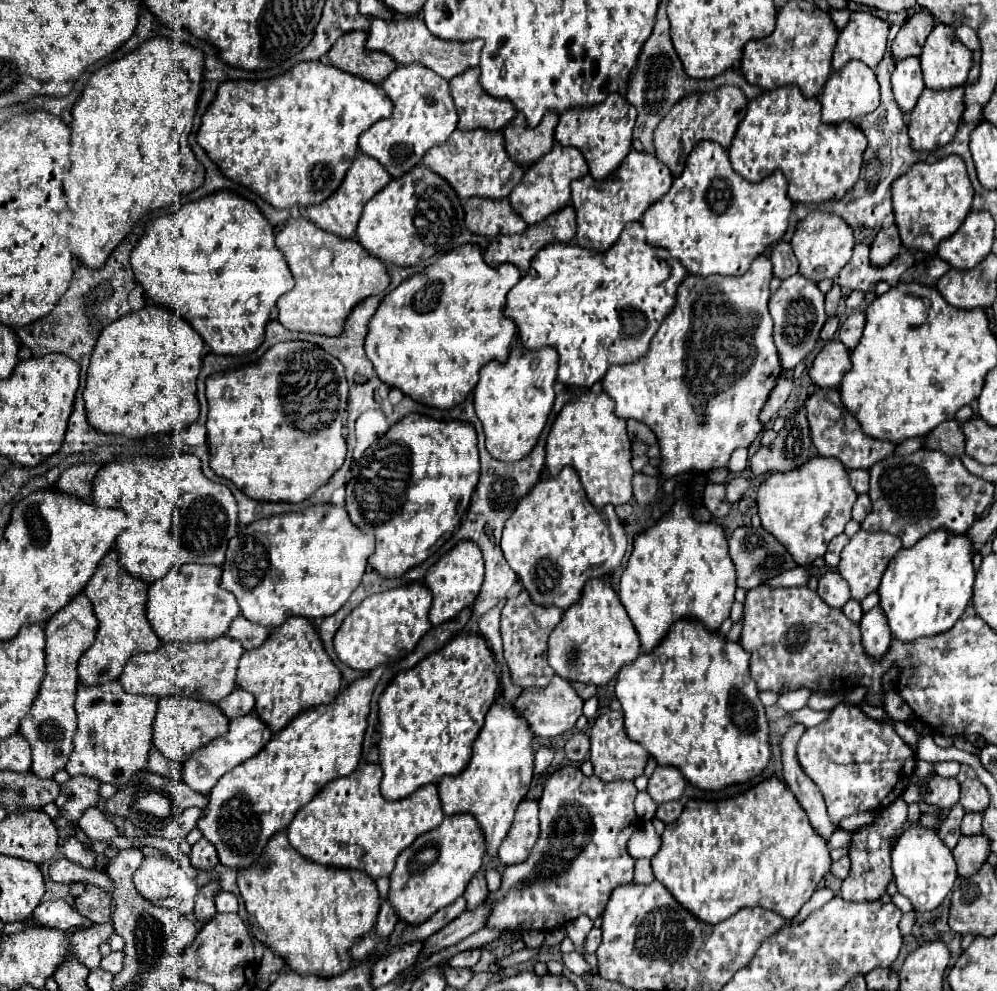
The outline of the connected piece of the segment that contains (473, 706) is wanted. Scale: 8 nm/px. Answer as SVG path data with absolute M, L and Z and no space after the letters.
M458 634L444 648L428 654L414 668L410 668L406 672L402 670L402 672L394 674L392 682L388 684L388 688L384 690L384 694L378 700L378 706L380 706L380 710L378 710L378 722L380 722L380 734L382 734L382 740L378 742L378 750L380 750L380 766L382 766L382 772L384 772L384 778L382 778L382 784L380 784L382 786L382 796L386 800L402 800L402 798L410 796L414 790L418 790L424 784L438 784L444 776L456 776L456 774L460 774L466 768L466 764L470 762L472 742L476 740L476 736L478 736L478 732L480 732L480 728L484 724L486 712L490 710L490 706L494 704L494 700L498 696L498 684L500 684L500 680L498 680L498 670L496 670L494 656L492 656L492 652L488 648L488 642L480 634Z

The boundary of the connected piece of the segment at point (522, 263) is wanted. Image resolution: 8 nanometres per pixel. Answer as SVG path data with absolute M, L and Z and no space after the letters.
M566 206L560 212L550 214L546 220L542 220L542 222L538 222L534 226L528 226L524 234L518 234L518 236L498 236L498 238L494 238L490 242L490 246L486 248L486 252L484 252L484 262L490 268L498 268L500 264L510 262L510 264L514 264L520 270L520 274L526 274L530 270L530 262L534 260L534 256L536 256L536 252L540 248L544 248L548 244L554 244L554 242L568 244L568 242L572 242L574 234L576 234L576 212L574 212L572 206Z

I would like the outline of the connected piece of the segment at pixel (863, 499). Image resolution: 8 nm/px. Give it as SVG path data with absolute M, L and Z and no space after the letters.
M868 494L858 496L858 500L856 500L856 504L854 504L854 510L852 510L852 518L854 518L856 522L862 522L862 520L866 518L866 514L870 512L870 508L872 508L872 504L870 504Z

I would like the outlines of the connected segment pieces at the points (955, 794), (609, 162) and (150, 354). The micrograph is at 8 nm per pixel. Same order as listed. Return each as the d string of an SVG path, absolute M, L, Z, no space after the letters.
M934 776L926 784L926 792L924 792L926 804L932 804L940 810L948 810L958 802L958 798L960 798L960 784L956 782L956 778Z
M608 94L608 98L602 104L596 104L592 108L572 108L562 112L554 132L554 140L560 146L578 148L588 162L590 176L594 180L602 180L610 176L632 150L634 120L636 120L634 106L630 106L620 94Z
M148 304L108 324L94 346L88 366L84 388L88 422L98 432L126 438L184 432L200 414L196 378L202 366L202 350L200 334L162 306Z

